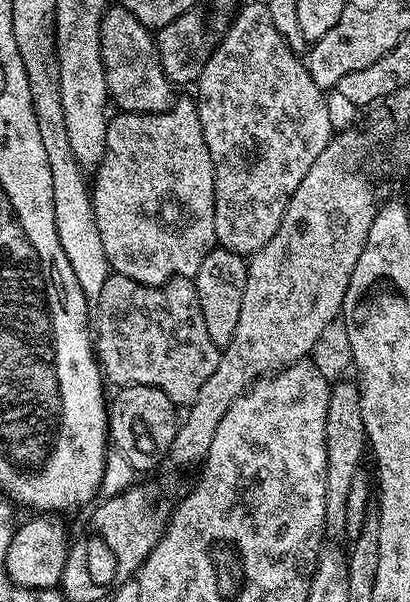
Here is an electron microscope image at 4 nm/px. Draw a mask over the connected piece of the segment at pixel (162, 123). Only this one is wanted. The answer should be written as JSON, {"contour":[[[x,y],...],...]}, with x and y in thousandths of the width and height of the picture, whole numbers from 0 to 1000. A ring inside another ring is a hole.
{"contour":[[[446,159],[439,166],[434,161],[405,186],[293,184],[280,191],[273,191],[261,203],[256,256],[229,287],[229,291],[234,289],[232,306],[227,299],[222,312],[222,352],[232,357],[237,389],[246,389],[246,409],[256,415],[256,429],[268,450],[305,462],[324,462],[324,468],[344,468],[363,475],[393,475],[427,458],[471,462],[480,455],[480,449],[490,449],[490,435],[500,435],[500,422],[510,422],[529,405],[524,395],[524,284],[520,282],[520,262],[510,262],[510,243],[500,243],[500,223],[490,216],[490,196],[478,168],[468,161],[463,166],[461,161]]]}

